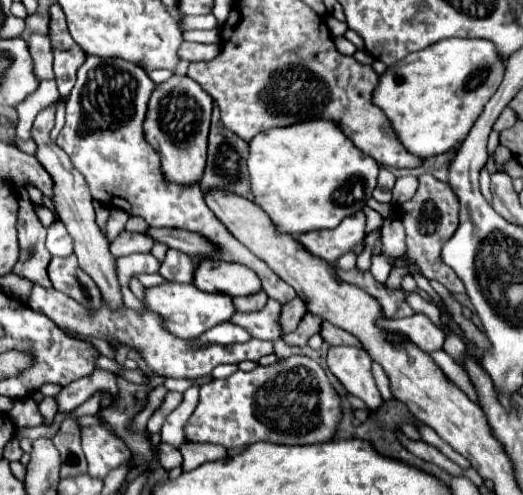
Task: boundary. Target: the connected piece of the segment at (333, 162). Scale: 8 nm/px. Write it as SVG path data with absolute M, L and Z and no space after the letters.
M306 119L288 127L274 127L256 135L250 141L248 171L256 203L260 203L260 207L270 215L270 219L278 225L282 233L302 235L306 231L332 229L342 219L360 211L368 203L376 187L378 163L364 151L358 151L354 143L344 135L340 125L332 119Z

